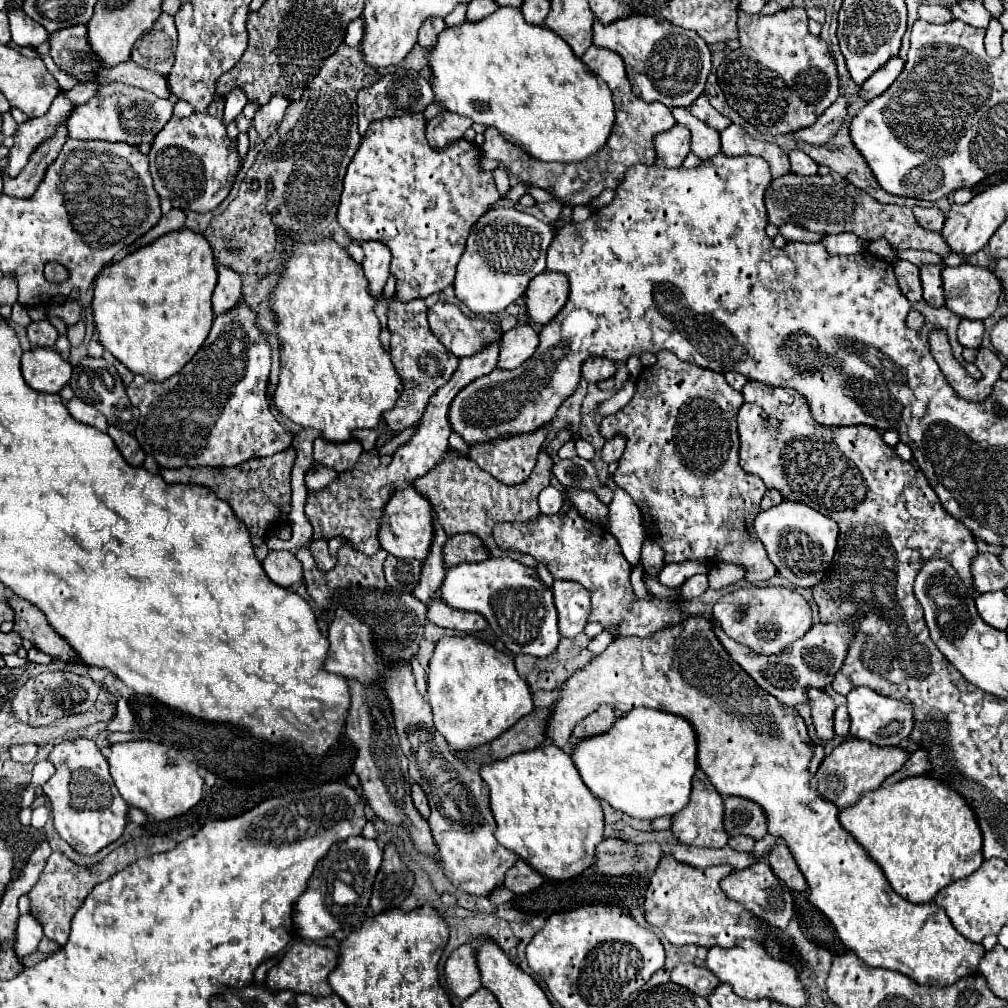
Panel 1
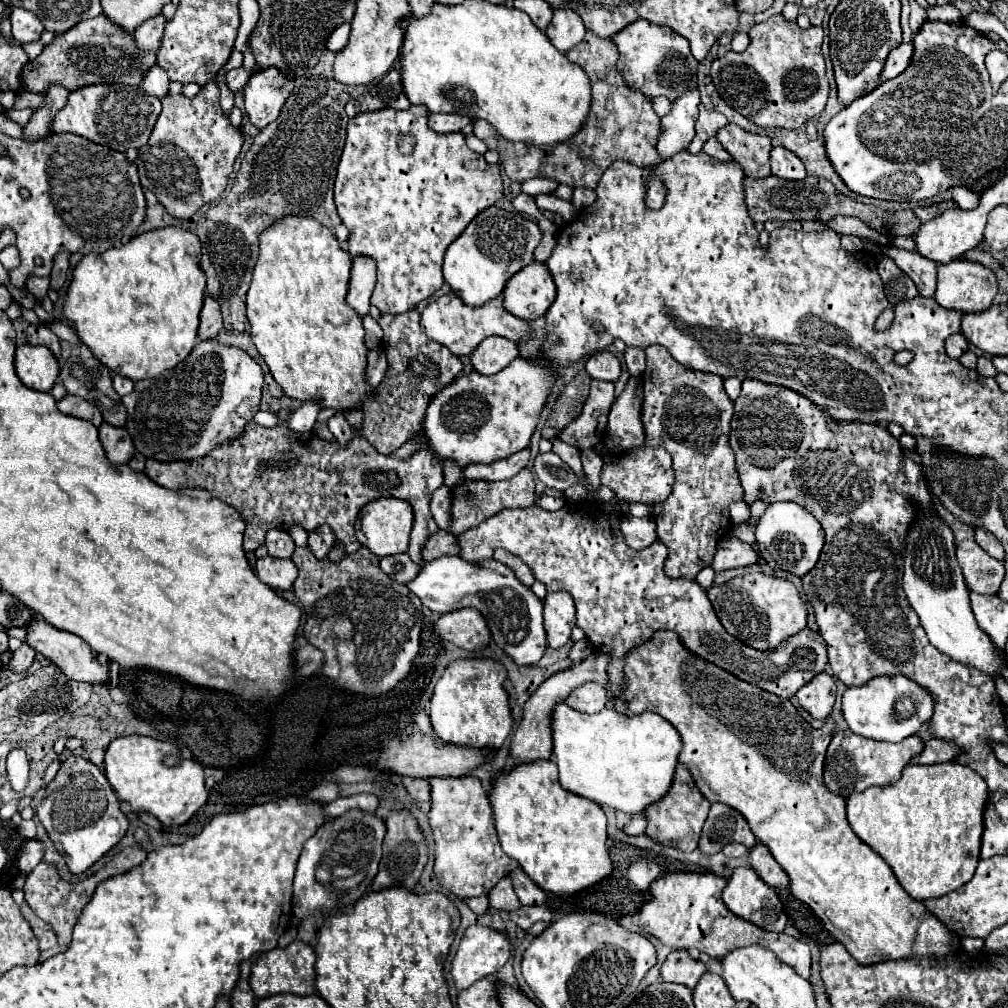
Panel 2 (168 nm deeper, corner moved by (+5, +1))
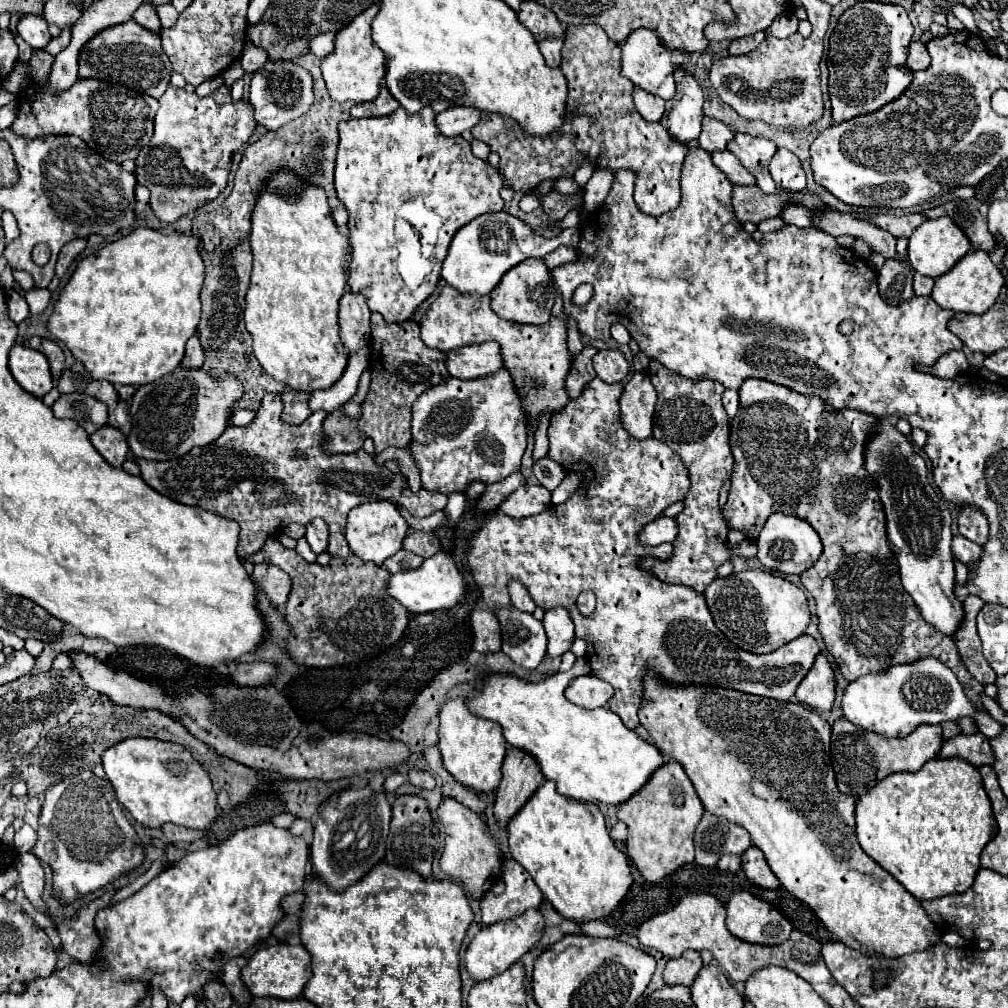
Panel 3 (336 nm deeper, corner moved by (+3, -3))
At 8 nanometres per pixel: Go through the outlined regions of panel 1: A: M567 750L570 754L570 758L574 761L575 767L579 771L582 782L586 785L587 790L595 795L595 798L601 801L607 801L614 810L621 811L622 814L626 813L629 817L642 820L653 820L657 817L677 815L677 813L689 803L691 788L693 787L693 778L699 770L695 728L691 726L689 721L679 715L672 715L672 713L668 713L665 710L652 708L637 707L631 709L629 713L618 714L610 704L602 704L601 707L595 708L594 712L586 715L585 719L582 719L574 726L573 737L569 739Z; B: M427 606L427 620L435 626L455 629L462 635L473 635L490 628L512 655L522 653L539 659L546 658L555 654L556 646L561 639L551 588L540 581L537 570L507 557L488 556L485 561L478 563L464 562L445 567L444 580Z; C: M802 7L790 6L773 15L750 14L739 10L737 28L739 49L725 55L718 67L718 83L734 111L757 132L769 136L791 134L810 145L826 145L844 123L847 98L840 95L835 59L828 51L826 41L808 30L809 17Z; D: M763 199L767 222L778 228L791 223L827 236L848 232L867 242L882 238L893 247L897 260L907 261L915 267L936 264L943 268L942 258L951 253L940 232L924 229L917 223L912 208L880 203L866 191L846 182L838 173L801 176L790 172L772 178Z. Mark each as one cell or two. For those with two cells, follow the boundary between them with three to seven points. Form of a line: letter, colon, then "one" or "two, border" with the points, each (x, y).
A: two, border (619, 714), (603, 732), (585, 735), (568, 746)
B: two, border (435, 597), (439, 597), (454, 608), (478, 612), (485, 619), (489, 627)
C: two, border (839, 94), (836, 100), (811, 124), (807, 127), (796, 129), (791, 134)
D: two, border (894, 250), (896, 248), (931, 250), (941, 258)

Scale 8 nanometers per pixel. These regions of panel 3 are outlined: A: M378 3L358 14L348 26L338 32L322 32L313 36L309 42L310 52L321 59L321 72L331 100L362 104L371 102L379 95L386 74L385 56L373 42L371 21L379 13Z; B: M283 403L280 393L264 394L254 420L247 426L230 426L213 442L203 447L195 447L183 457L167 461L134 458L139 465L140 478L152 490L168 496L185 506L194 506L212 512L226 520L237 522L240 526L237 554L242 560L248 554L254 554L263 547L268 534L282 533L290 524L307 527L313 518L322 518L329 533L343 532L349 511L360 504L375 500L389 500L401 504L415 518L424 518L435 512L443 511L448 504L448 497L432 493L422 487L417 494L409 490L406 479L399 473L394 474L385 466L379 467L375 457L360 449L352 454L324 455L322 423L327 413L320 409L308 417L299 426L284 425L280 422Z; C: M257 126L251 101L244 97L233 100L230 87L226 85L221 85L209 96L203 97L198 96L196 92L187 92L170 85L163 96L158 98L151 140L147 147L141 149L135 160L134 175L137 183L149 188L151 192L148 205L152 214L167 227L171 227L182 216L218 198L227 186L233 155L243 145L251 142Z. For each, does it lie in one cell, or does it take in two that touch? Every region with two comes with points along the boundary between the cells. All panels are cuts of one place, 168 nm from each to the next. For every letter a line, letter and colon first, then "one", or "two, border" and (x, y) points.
A: two, border (336, 33), (333, 49), (321, 59)
B: one
C: one

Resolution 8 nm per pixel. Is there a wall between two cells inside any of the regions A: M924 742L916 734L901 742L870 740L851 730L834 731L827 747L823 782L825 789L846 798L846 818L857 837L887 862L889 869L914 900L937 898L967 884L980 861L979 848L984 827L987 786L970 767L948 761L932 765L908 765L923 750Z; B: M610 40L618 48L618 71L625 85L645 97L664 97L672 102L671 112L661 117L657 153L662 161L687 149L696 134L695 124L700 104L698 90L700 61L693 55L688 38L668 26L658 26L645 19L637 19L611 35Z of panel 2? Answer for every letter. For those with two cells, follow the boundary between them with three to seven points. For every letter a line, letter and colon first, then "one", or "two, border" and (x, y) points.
A: two, border (908, 765), (892, 783), (870, 785), (860, 791), (854, 791), (846, 798)
B: two, border (697, 89), (690, 89), (672, 102)

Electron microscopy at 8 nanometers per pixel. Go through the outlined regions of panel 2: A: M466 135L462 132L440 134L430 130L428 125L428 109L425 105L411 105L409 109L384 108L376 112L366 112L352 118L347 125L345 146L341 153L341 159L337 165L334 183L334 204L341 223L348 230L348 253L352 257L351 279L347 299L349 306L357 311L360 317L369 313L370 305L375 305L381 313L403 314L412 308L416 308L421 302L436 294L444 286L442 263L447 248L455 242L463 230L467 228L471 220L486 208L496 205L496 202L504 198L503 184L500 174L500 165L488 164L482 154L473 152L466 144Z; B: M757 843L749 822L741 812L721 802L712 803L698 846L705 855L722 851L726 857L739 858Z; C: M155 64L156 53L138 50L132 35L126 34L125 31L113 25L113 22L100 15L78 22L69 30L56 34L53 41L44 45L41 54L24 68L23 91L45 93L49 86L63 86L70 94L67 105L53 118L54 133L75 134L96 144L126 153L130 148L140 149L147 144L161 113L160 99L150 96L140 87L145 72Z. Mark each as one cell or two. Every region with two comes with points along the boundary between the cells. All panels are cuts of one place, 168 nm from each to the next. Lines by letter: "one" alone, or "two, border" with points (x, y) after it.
A: two, border (352, 257), (359, 254), (368, 255), (375, 263), (376, 282), (370, 295), (370, 304)
B: two, border (749, 849), (742, 843), (731, 841), (722, 850)
C: two, border (139, 86), (123, 83), (93, 83), (70, 92)

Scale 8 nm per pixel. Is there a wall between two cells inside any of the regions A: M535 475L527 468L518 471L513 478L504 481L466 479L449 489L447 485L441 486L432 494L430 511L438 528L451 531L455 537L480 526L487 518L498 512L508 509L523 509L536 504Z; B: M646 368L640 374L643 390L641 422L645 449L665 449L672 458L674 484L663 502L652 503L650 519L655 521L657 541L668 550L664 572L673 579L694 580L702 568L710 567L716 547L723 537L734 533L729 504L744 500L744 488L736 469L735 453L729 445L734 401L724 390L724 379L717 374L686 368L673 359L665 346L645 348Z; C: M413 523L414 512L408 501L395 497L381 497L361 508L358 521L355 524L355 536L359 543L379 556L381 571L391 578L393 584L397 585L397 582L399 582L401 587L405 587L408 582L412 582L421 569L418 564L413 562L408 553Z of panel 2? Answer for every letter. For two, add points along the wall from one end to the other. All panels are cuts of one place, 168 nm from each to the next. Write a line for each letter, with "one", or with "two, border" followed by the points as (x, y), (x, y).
A: two, border (452, 489), (449, 499), (450, 530)
B: one
C: two, border (407, 553), (383, 555), (380, 558)

